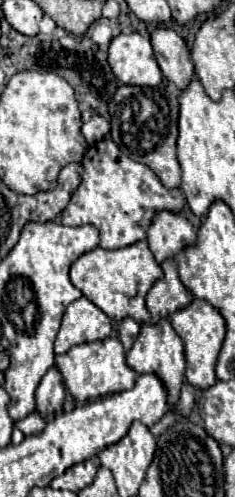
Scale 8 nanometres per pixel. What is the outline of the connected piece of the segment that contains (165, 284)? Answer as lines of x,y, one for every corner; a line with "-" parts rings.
172,258
164,260
162,270
164,270
164,278
158,280
146,296
146,306
148,306
148,312
152,314
150,324
156,324
158,320
168,318
170,314
186,308
192,302
192,294
182,286
178,278
176,262

